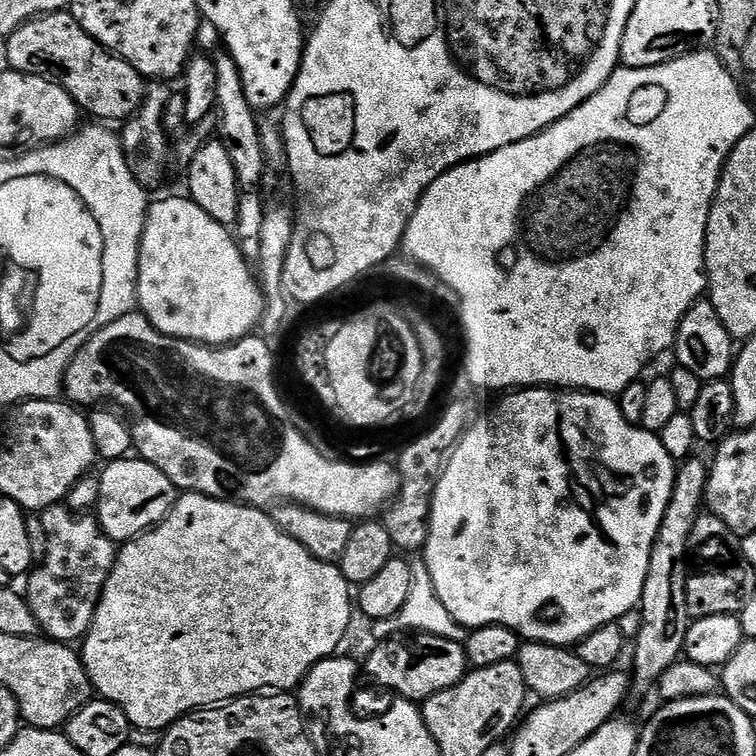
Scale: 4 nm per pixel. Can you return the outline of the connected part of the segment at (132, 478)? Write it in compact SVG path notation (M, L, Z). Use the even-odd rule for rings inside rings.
M125 458L105 463L103 467L104 472L99 473L102 494L96 503L94 515L112 540L127 542L141 536L149 528L162 523L175 506L178 490L170 478L158 470L158 466L139 458Z

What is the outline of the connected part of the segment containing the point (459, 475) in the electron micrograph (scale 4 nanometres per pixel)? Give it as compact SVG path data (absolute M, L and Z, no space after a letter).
M541 386L512 390L504 398L489 420L480 420L477 424L475 421L465 431L445 459L433 492L422 559L430 570L430 578L442 606L446 606L446 610L464 628L471 630L501 624L514 630L525 641L537 640L539 644L553 644L559 648L575 646L594 634L594 630L615 624L628 612L637 611L646 586L654 538L670 502L678 464L670 458L670 454L666 454L666 446L662 446L659 435L646 431L640 424L631 424L613 397L599 392Z

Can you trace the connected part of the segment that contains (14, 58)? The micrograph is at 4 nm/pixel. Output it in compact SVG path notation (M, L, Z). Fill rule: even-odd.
M71 11L47 12L44 16L36 16L33 20L26 21L21 28L14 30L12 36L7 37L6 44L8 44L7 67L11 71L45 76L55 84L61 84L70 94L70 98L74 98L81 113L88 115L89 112L97 121L123 122L129 120L144 101L145 77L141 76L138 70L134 70L134 66L130 66L130 62L126 62L120 56L115 56L94 38L90 38L90 34L86 34L86 30L82 30L82 26L78 26Z

